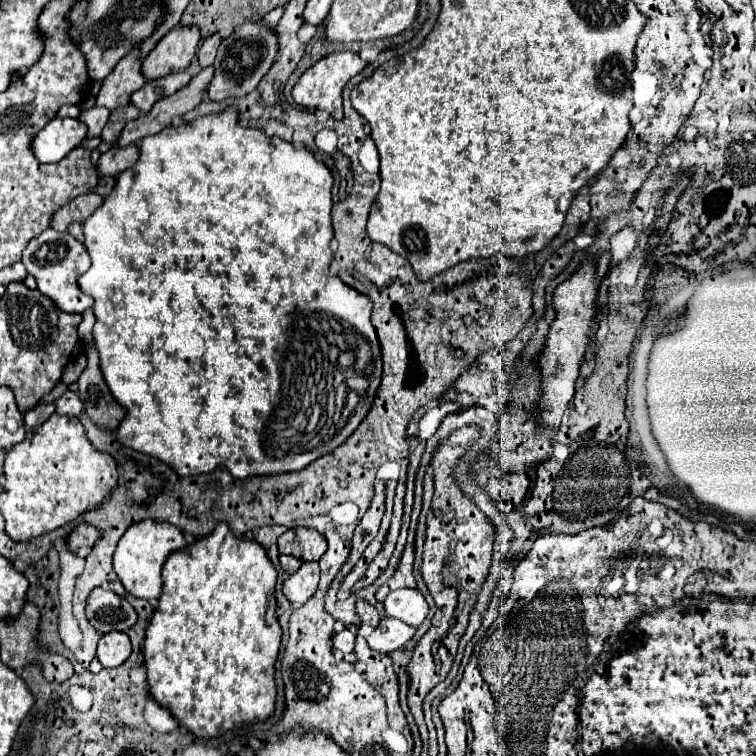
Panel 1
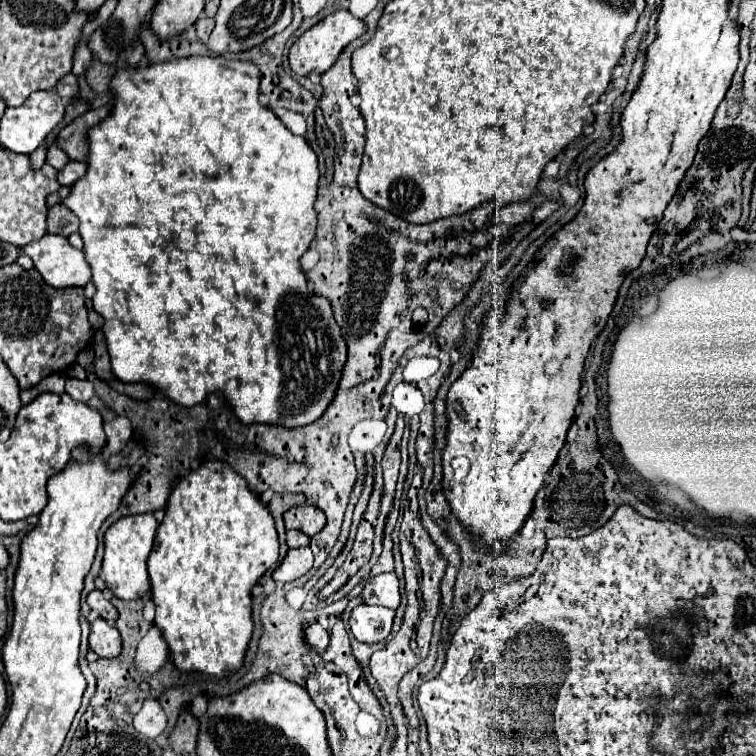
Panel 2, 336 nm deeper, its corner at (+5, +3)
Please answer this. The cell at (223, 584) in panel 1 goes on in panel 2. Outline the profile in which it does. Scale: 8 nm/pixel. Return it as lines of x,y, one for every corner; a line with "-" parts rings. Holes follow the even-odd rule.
207,462
203,464
199,470
195,472
189,472
187,476
183,476
179,480
179,484
173,488
171,496
169,496
169,504
165,508
165,518
157,530
157,536
155,536
155,544
153,544
153,552
147,560
147,568
149,568
149,578
151,578
151,600
155,602
155,620
153,624
161,630
165,642
167,642
167,648
171,652
171,658
173,658
173,664
179,672
187,674
187,672
203,672
207,676
215,676
215,678
221,678
221,676
231,676
233,672
241,670
243,668
243,662
245,662
245,654
247,654
247,648
249,648
249,640
253,636
253,616
251,616
251,590
253,586
259,582
259,578
277,564
279,560
279,542
277,542
277,532
275,532
275,522
273,522
273,516
269,514
267,506
261,504
259,496
253,494
249,488
247,488
247,482
237,476
227,464
221,464
221,462

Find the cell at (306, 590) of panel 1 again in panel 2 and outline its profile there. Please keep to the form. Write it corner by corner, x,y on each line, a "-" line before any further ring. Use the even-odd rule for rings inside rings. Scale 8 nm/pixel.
295,548
289,550
285,560
281,562
281,566
273,572
273,580
287,584
293,582
297,578
301,578
303,574
307,574
313,566
313,552
311,548

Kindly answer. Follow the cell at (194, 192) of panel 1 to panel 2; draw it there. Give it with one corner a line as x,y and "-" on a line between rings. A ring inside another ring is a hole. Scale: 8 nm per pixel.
191,56
191,58
179,58
179,60
171,60
171,62
163,62
163,64
149,64
143,68
125,68
119,70
113,76
113,96
115,96
115,104
113,104
113,112
107,120
103,120
103,124
97,124
91,132
89,132
89,170
87,176
83,176
83,180
77,180
71,188
71,194
63,200
63,204
79,218
81,226
79,226
79,234
85,242
85,258
87,264
91,268
91,282
93,282
97,292
92,298
93,308
97,314
103,316
103,334
105,334
105,342
107,342
107,350
109,350
109,358
111,358
111,372
115,378
119,378
121,382
143,382
159,392
163,392
165,398
169,398
175,404
181,404
185,408
191,408
195,404
201,404
207,400
209,394
221,394
223,400
231,406
231,410
235,412
237,420
241,424
273,424
273,426
283,426
283,428
299,428
299,426
307,426
313,424
315,420
319,420
325,410
329,408
329,404
333,402
337,388
339,388
339,380
343,376
343,368
347,362
347,342
343,340
341,328
333,318
331,312
331,302
315,292
309,292
307,288
307,278
305,272
301,268
299,258
309,250
311,242
315,240
317,234
317,214
313,210
315,198
317,198
317,184
319,184
319,164
317,164
317,154
313,152
313,148
309,146
309,142
303,136
295,136
293,132
289,132
285,128
285,124
271,114
269,108
261,106
257,96
259,96
259,70
253,62
239,62
239,60
225,60
225,58
209,58
209,56

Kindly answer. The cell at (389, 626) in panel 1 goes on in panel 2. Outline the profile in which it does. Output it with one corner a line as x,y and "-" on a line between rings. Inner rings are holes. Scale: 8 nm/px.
361,604
351,612
351,634
363,644
383,642
391,634
395,610

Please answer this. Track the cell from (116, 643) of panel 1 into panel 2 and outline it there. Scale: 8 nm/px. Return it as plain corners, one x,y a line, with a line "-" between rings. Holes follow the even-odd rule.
97,618
91,624
89,648
101,658
115,658
121,654
121,634
115,626
107,624
103,618

